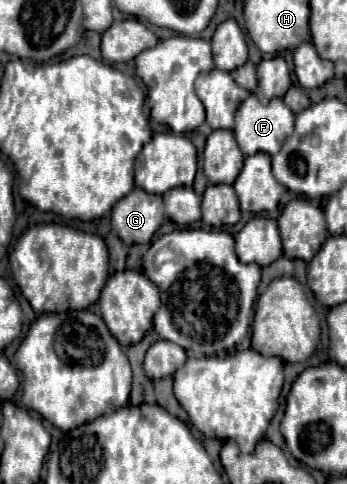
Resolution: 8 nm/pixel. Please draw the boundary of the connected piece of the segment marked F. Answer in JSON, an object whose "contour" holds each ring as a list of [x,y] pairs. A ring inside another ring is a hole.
{"contour":[[[251,94],[247,100],[241,102],[237,114],[235,114],[235,140],[245,152],[245,156],[253,156],[255,152],[267,152],[267,154],[277,154],[281,150],[281,144],[293,134],[293,118],[295,114],[285,106],[281,98],[273,98],[271,102],[263,104],[255,94]]]}

